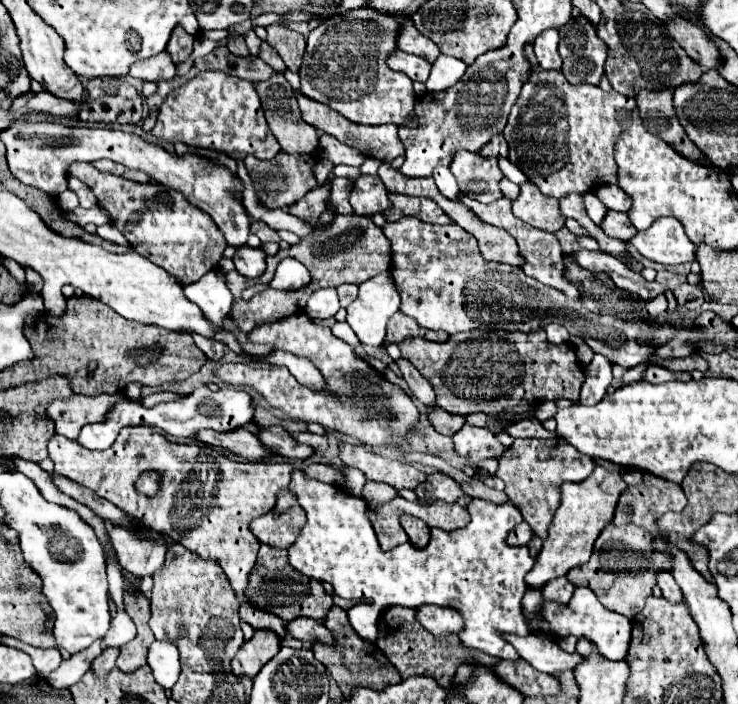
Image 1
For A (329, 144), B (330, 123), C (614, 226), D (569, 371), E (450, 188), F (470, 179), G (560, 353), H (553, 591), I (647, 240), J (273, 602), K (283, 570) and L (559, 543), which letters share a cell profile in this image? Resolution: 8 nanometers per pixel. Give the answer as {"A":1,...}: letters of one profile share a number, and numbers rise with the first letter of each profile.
{"A":1,"B":2,"C":3,"D":4,"E":5,"F":6,"G":4,"H":7,"I":8,"J":9,"K":9,"L":10}

